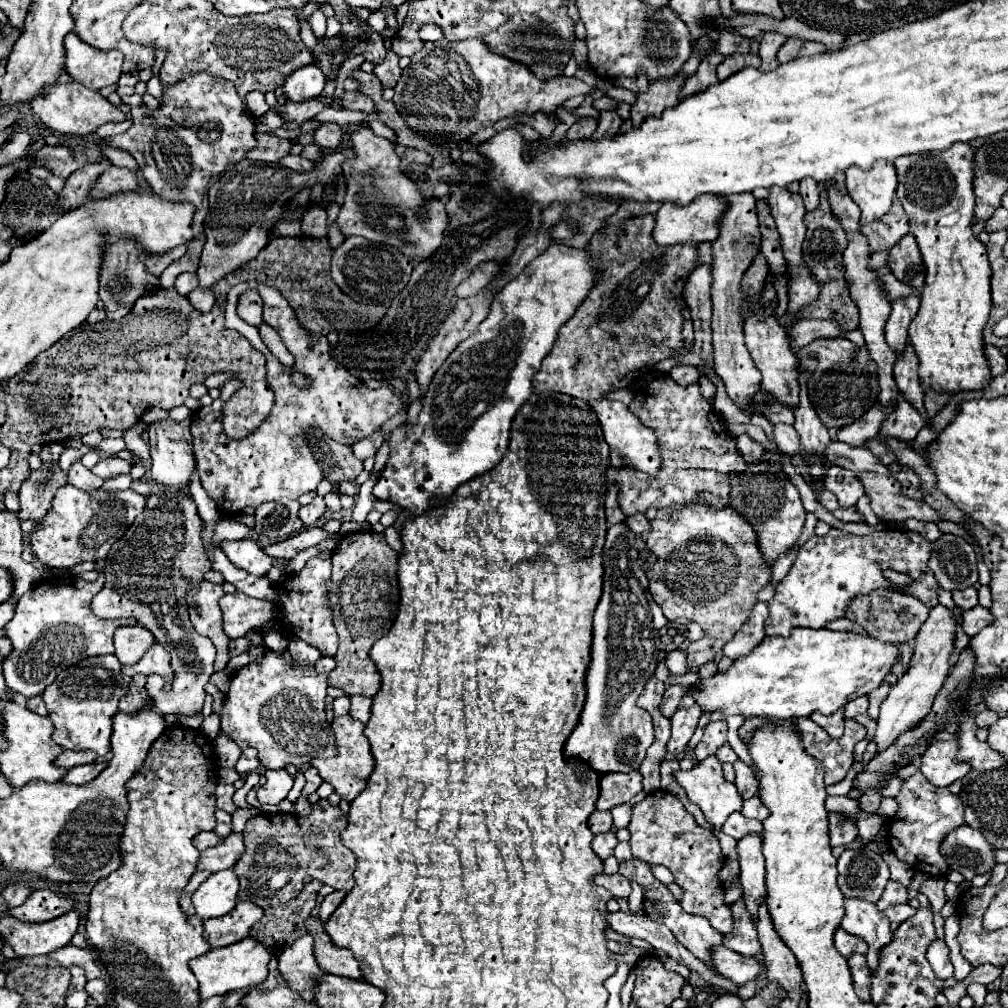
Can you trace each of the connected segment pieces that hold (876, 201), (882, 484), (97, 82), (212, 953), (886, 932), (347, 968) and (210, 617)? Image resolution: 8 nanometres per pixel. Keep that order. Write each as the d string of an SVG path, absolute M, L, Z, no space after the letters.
M877 160L869 170L847 168L847 192L861 208L861 224L881 218L895 198L897 174L895 166L887 160Z
M863 472L859 474L859 480L865 486L865 494L871 498L873 512L883 522L905 522L909 518L915 518L921 522L937 524L943 520L929 504L915 502L909 496L905 496L895 478Z
M73 32L65 36L65 50L67 74L85 88L101 90L119 80L123 64L123 54L119 50L95 50L93 46L79 40L79 36L75 36Z
M247 936L243 942L235 942L233 946L227 946L227 948L209 950L205 956L193 958L189 962L189 966L191 966L193 974L197 976L201 1000L207 1000L217 994L225 996L233 990L241 990L241 988L257 986L257 984L265 982L265 978L269 974L269 960L271 958L273 958L271 950L267 950L263 944L259 944L259 940Z
M859 898L845 900L845 910L847 912L841 922L841 928L867 942L867 966L871 972L875 972L875 968L879 966L879 952L893 940L889 920L883 912L877 910L875 904Z
M319 916L307 918L305 920L305 928L313 936L313 940L315 940L315 960L317 960L317 964L325 972L331 972L331 974L337 974L337 976L355 978L355 980L363 980L357 960L353 960L351 952L335 948L335 944L327 936L327 932L325 932L323 922L319 920Z
M203 580L199 588L191 588L187 596L187 606L189 606L189 618L195 626L195 630L201 636L207 636L215 648L217 648L217 658L215 658L215 672L225 670L229 662L229 638L223 634L223 622L221 622L221 608L219 608L219 598L223 596L223 588L219 584L211 584Z

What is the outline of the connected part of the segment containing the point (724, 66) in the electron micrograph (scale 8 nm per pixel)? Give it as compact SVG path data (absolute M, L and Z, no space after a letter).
M733 54L729 58L725 58L719 66L717 66L717 78L719 80L725 80L727 76L751 66L751 68L759 68L761 64L761 58L755 56L755 54Z

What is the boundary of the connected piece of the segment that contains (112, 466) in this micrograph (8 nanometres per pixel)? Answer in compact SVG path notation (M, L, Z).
M117 456L105 458L105 460L97 462L97 464L91 468L91 472L97 474L99 478L103 478L103 480L115 478L115 476L119 476L119 474L123 474L123 472L129 472L129 470L131 470L131 464L129 464L127 460L117 458Z

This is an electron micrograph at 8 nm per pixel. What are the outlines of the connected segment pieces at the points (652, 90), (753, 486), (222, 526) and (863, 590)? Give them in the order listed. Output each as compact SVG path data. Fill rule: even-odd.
M677 74L671 80L659 80L649 86L647 92L639 94L637 102L631 106L631 122L639 126L647 116L661 116L663 110L675 108L679 104L679 90L683 86L683 78Z
M779 462L751 464L743 474L733 476L733 490L729 506L735 508L759 534L759 548L769 564L773 564L783 552L791 550L801 536L805 522L805 508L801 504L797 488L783 474Z
M225 518L221 522L215 524L215 530L213 530L213 548L219 546L221 540L239 540L239 538L249 538L253 534L251 528L247 528L245 524L239 524L235 522L233 518Z
M831 528L825 536L811 536L801 546L795 564L789 574L777 584L775 596L767 602L769 618L765 620L765 632L769 636L789 636L791 628L825 628L831 620L845 614L845 608L859 594L869 594L877 588L889 588L883 572L893 568L895 572L909 574L913 578L911 588L905 594L919 598L927 608L937 604L937 580L927 568L931 556L931 542L909 530L881 530L869 536L855 536L843 530Z

